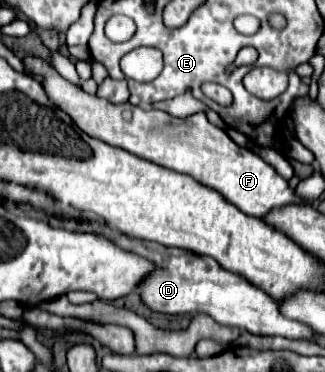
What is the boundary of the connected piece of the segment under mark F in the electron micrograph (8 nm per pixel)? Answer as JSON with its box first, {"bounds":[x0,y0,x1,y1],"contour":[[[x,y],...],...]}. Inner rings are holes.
{"bounds":[22,54,302,218],"contour":[[[28,54],[22,58],[22,64],[28,74],[42,76],[42,86],[46,96],[56,102],[56,106],[74,120],[74,124],[92,138],[98,138],[110,146],[124,148],[144,160],[156,162],[164,168],[176,170],[180,174],[192,176],[196,182],[220,192],[230,204],[248,216],[262,218],[274,208],[286,204],[302,204],[294,190],[282,176],[276,176],[276,170],[266,164],[258,154],[240,148],[230,140],[230,136],[208,122],[204,112],[192,114],[188,118],[174,118],[160,110],[144,110],[140,106],[112,104],[98,96],[86,94],[80,86],[64,80],[46,60]]]}

